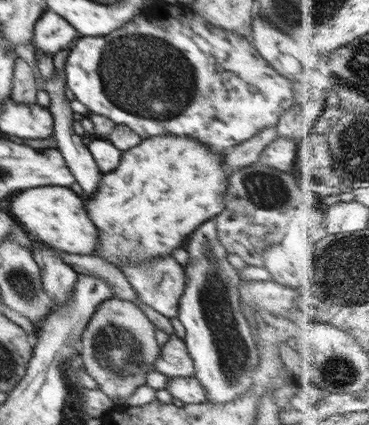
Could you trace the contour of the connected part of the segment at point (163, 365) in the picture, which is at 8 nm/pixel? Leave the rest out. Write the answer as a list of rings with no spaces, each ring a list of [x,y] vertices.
[[[175,334],[161,346],[159,359],[155,360],[153,365],[155,371],[170,378],[195,376],[193,359],[189,356],[184,339],[179,339]]]

